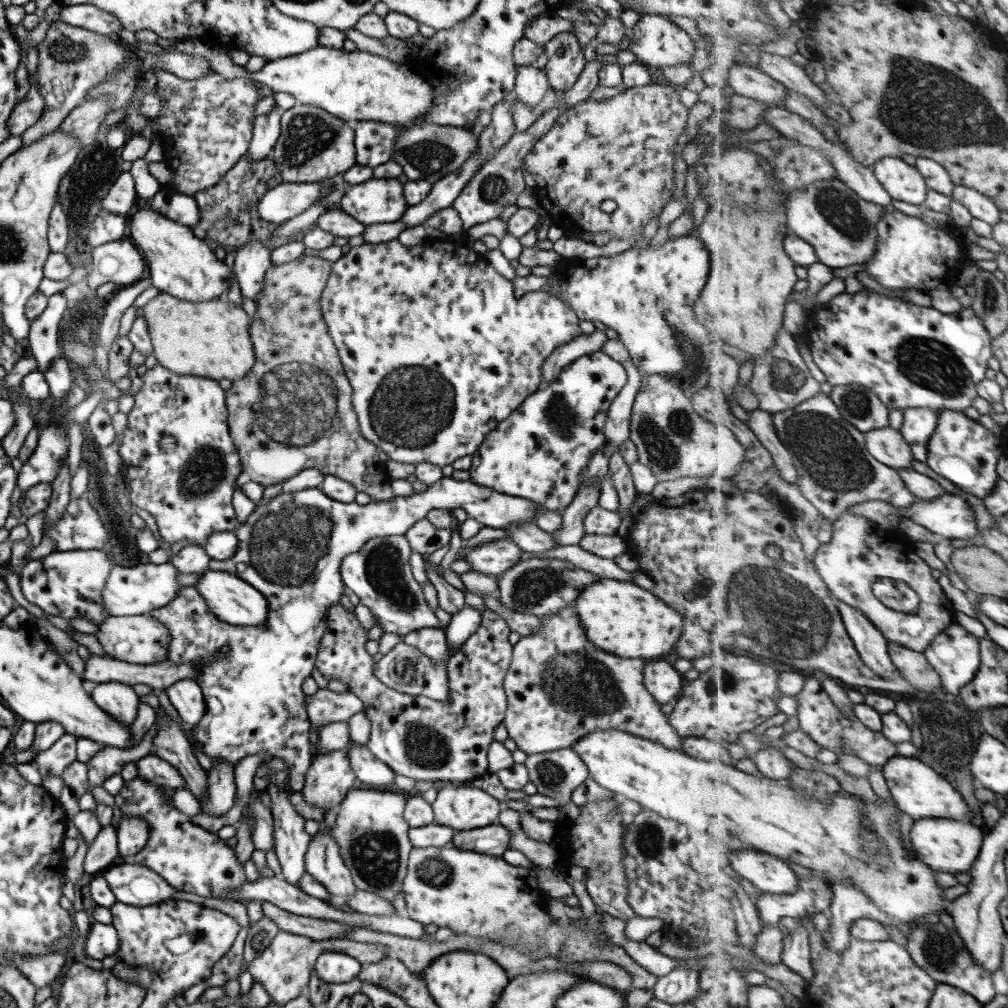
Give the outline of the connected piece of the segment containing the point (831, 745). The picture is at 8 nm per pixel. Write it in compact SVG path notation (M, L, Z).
M818 675L807 677L805 687L794 698L798 702L799 728L809 734L817 744L827 748L837 757L846 754L846 752L854 752L872 766L882 768L891 758L898 756L895 743L891 743L882 732L872 731L867 726L859 725L856 717L854 721L851 719L843 720L837 706L831 702L829 694L823 690L823 683Z

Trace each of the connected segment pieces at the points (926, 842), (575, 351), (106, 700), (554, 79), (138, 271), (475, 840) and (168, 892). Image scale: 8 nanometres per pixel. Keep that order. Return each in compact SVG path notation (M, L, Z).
M923 818L911 828L910 842L919 858L935 871L957 873L969 872L981 856L985 832L971 822L951 820L951 818Z
M594 328L590 334L581 334L573 338L570 342L553 349L553 352L545 357L545 361L543 361L541 365L541 382L538 389L541 390L542 387L546 387L549 382L553 382L553 379L557 378L557 374L576 358L601 350L600 347L605 340L605 334Z
M121 681L96 683L89 696L97 707L115 721L129 727L135 720L138 698L130 685Z
M557 33L544 44L543 51L547 64L542 72L549 88L555 92L569 90L586 64L577 38L573 33Z
M123 237L92 247L91 263L85 277L89 291L95 291L103 283L127 286L145 276L146 262L138 248Z
M495 822L481 829L455 831L450 845L459 850L500 857L509 848L509 835L509 830Z
M117 861L99 874L106 882L115 901L129 906L145 906L173 899L180 892L161 876L133 861Z

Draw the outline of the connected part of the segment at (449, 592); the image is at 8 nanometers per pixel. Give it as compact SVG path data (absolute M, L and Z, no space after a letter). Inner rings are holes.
M423 554L421 557L425 566L425 573L429 583L435 589L437 604L441 610L447 614L455 614L463 608L463 592L449 585L439 574L437 574L437 565L428 562L429 554Z

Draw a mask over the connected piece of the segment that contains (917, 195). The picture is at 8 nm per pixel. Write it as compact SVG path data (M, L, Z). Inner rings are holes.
M885 157L873 166L879 182L895 200L924 206L930 188L924 174L901 158Z

